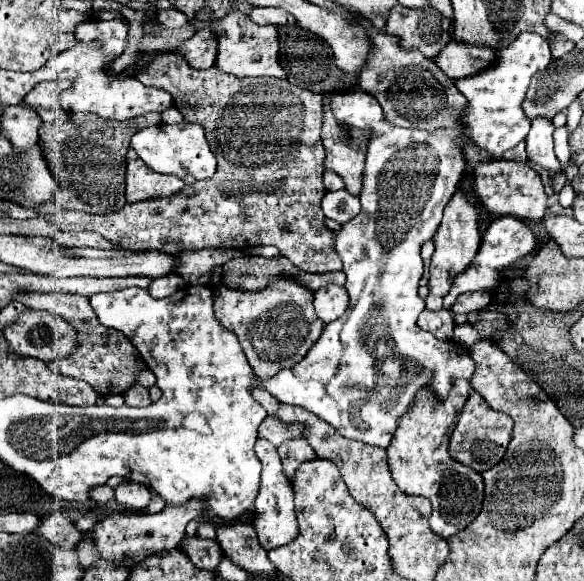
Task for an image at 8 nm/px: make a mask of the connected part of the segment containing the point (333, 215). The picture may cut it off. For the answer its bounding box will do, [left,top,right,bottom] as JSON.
[321,189,361,225]

